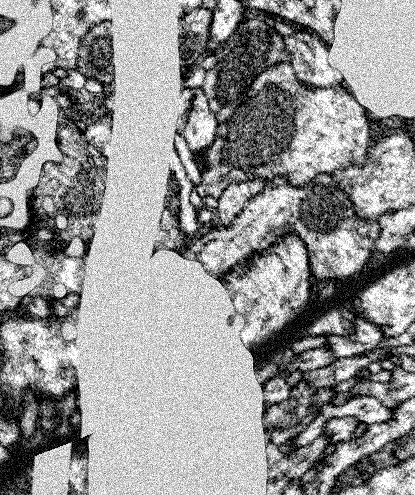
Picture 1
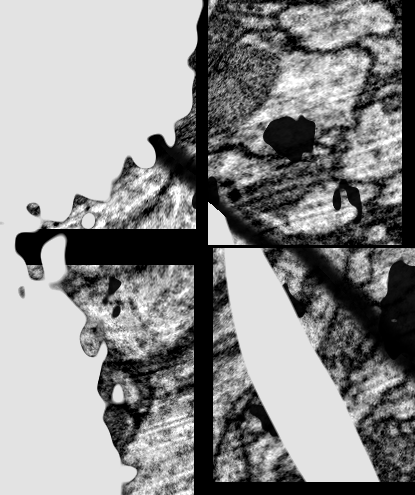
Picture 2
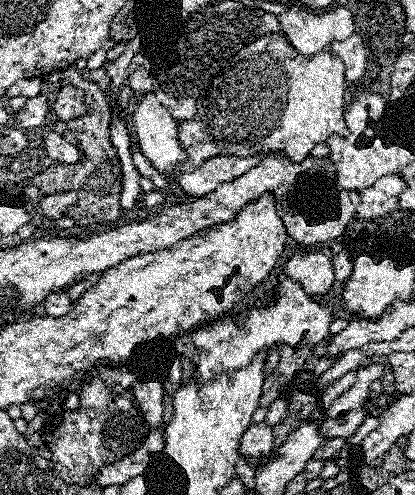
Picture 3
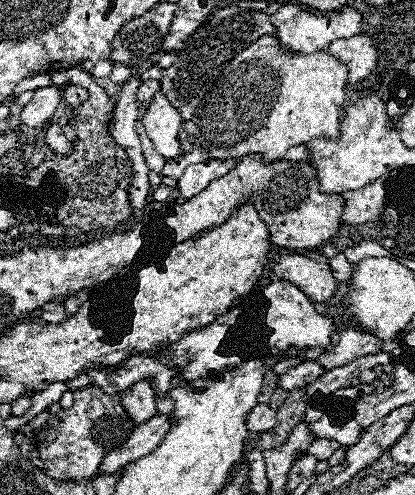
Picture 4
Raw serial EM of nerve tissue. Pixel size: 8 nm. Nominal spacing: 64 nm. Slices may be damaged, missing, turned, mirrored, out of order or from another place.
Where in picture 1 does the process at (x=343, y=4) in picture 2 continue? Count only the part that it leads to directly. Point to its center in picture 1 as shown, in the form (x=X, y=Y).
(x=313, y=63)

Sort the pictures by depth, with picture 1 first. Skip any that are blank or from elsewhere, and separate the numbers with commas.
1, 4, 3, 2

